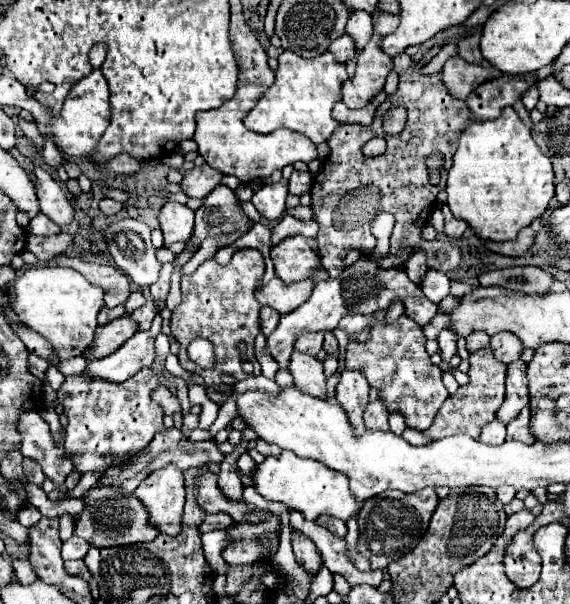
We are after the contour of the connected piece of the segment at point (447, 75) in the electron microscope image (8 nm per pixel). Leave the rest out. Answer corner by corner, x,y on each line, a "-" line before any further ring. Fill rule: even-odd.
459,56
449,58
441,70
443,84
447,86
449,94
459,100
465,100
477,86
481,86
483,82
489,82
493,78
499,78
499,76
501,76
501,72
495,70
493,66
483,68
479,64
467,64

